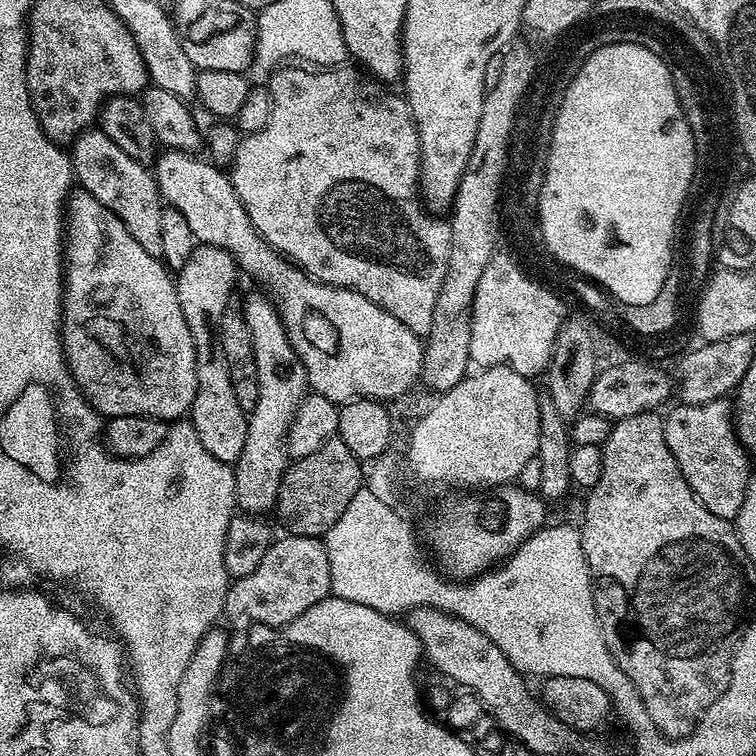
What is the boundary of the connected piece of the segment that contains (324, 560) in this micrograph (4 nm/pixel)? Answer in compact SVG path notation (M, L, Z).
M284 534L281 540L280 537L273 539L253 573L229 583L224 612L230 614L230 620L236 626L240 626L240 620L244 624L250 620L282 622L292 616L306 614L310 606L322 602L331 591L330 558L323 539L318 536Z

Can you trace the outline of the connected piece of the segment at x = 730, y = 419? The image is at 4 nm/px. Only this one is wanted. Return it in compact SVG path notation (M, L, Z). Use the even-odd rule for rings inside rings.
M727 399L677 405L669 416L663 417L666 446L670 446L682 478L686 478L702 506L706 506L710 514L718 514L718 518L735 521L738 510L742 510L742 498L746 498L750 457L736 436L733 405Z

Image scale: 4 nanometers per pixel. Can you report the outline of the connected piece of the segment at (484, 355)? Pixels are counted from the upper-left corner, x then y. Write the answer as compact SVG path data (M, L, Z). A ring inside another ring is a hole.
M497 254L486 266L472 303L471 363L481 369L513 368L529 378L543 373L552 361L556 335L566 319L551 287L534 282L511 255Z

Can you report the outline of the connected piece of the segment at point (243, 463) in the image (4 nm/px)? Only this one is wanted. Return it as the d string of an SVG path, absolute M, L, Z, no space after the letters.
M255 290L242 303L244 321L252 332L256 355L258 402L248 416L246 446L234 465L236 503L245 513L268 514L276 506L284 471L290 463L288 432L296 421L296 411L309 391L308 375L280 321L276 307L263 291Z

